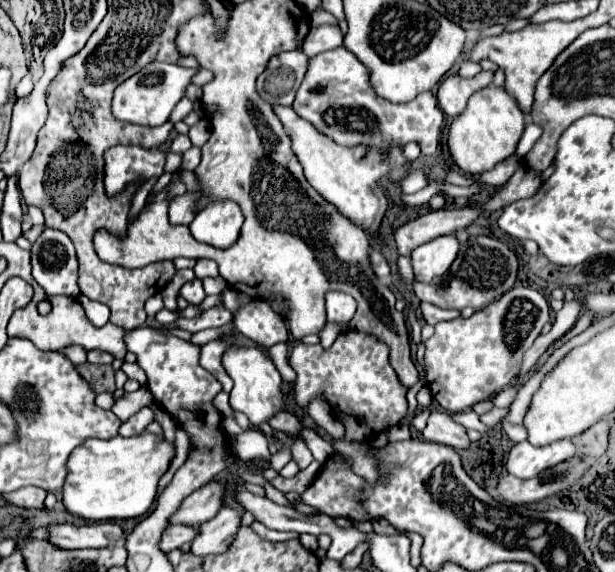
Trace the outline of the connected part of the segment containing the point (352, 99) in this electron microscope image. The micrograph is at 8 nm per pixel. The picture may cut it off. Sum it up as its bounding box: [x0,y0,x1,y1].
[292,46,444,156]

